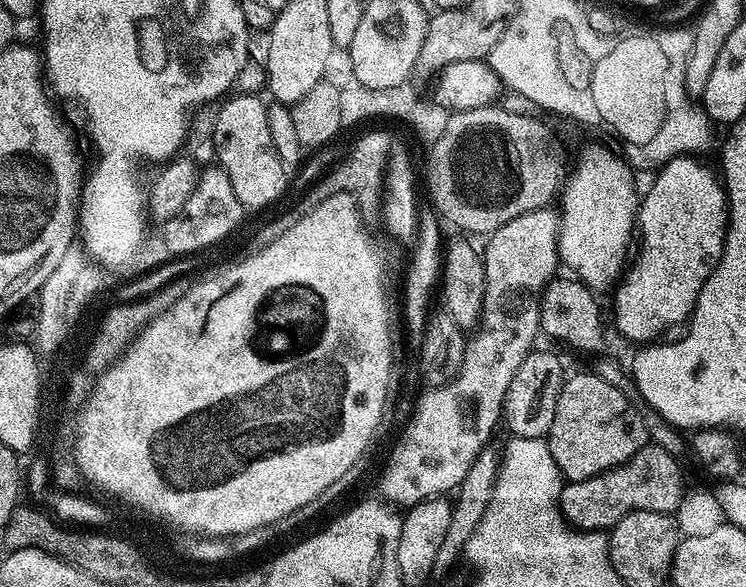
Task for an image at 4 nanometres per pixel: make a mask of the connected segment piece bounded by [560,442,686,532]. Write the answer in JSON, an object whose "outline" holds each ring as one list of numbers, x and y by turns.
{"outline":[[649,442,638,454,602,474,565,483,560,491,560,509,572,527,585,532,610,530,626,514,638,510,675,513,686,495,680,463,671,452]]}

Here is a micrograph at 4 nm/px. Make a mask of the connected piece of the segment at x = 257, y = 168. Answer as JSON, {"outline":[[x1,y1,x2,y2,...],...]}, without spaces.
{"outline":[[256,94,239,95,221,106,220,113,216,116,216,129,212,132,212,144,220,159,217,160,219,167,230,178,238,202,245,210,252,210,274,203,287,190,289,173,270,136,268,104,260,101,260,96]]}

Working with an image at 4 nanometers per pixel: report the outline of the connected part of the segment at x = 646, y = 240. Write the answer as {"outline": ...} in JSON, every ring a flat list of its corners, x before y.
{"outline":[[695,155,675,156,673,160,669,160,667,164,659,169,660,172,656,176,656,181,648,188,648,193,643,193,640,202,640,211,638,213,638,236,642,238,643,244,640,248,640,258,636,265,633,266,623,275,622,281,615,287,616,301,612,304,612,312,616,315,616,328,628,340,633,340,633,345,644,346,649,342,655,341,663,334,664,330,674,324,683,325,689,319,694,310,694,306,698,302,698,294,702,290,702,286,706,282,706,278,713,270,716,269,716,264,720,261,720,256,724,252,724,237,728,235,728,194,724,190,721,177,716,176,704,164,699,164]]}

